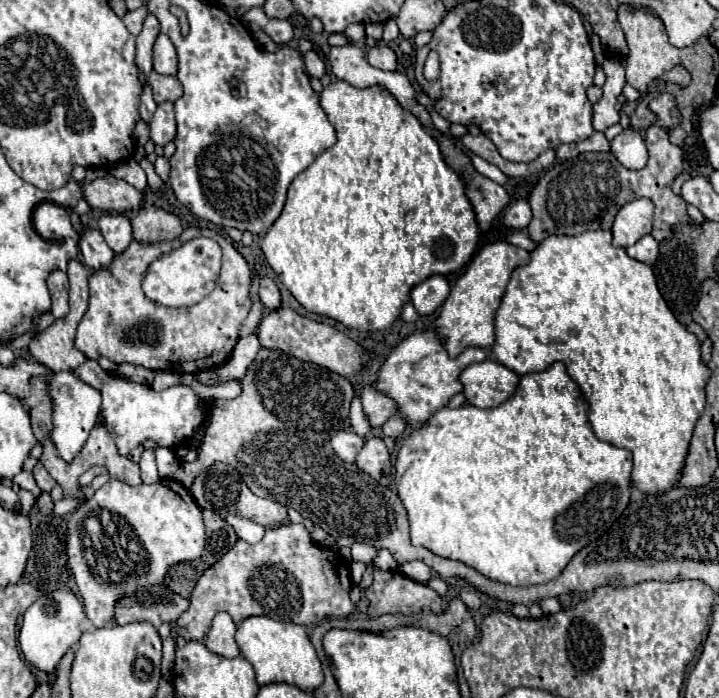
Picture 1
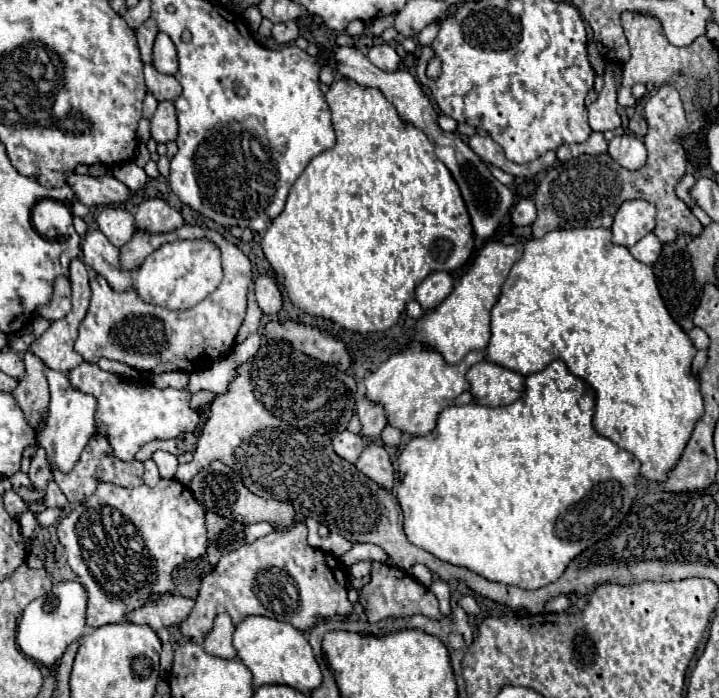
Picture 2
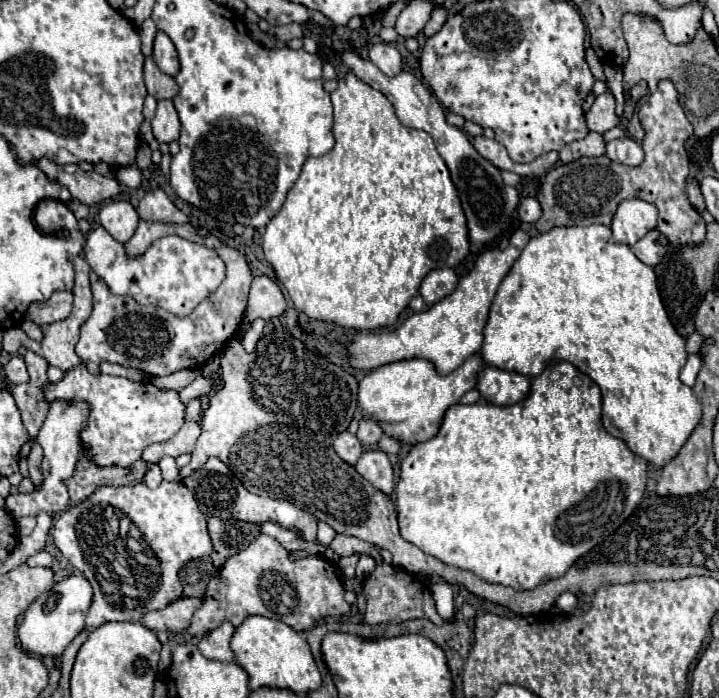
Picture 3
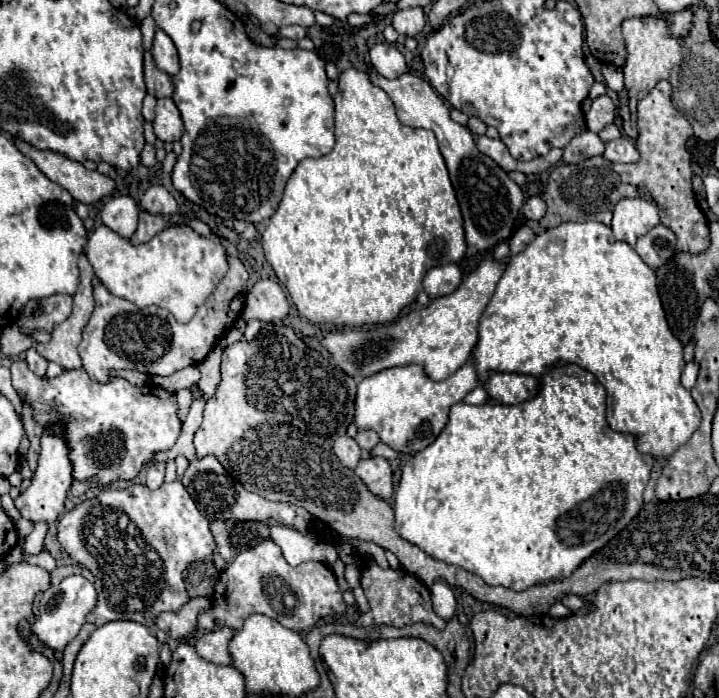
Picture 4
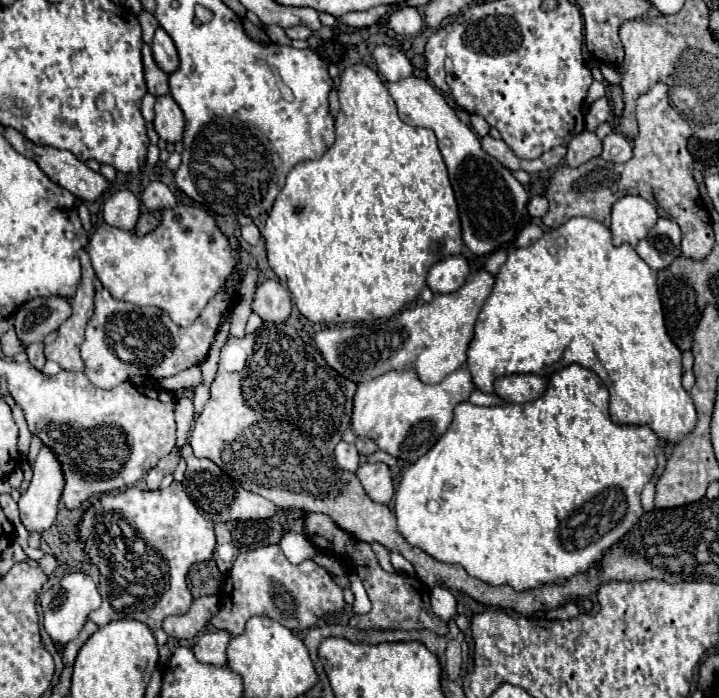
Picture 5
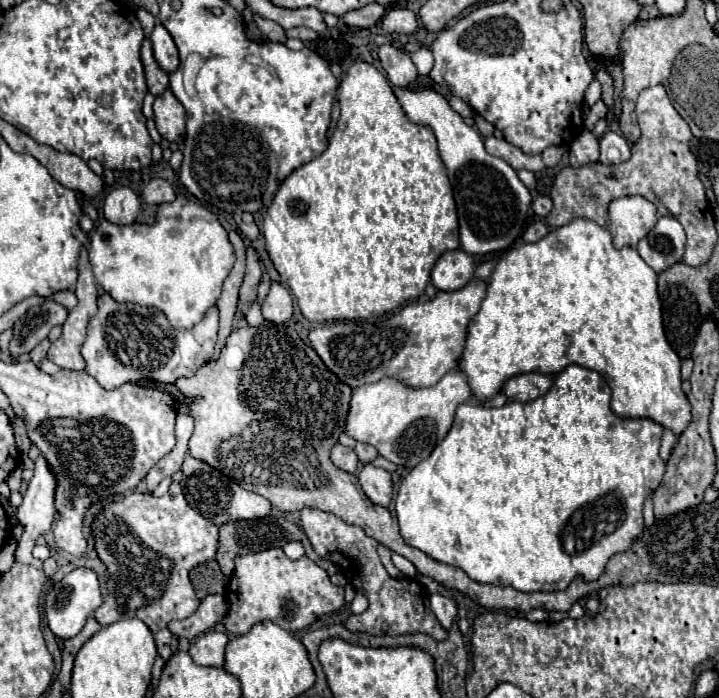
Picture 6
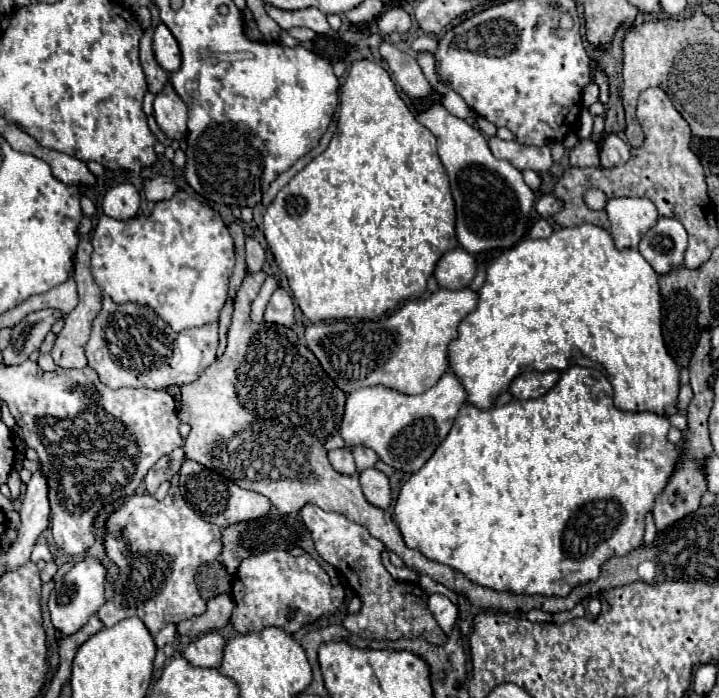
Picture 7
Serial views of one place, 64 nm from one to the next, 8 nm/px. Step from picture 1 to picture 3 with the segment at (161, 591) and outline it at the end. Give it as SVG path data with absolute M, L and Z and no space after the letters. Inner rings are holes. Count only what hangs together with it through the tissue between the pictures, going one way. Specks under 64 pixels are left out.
M178 598L170 602L162 610L146 612L140 618L140 624L144 624L150 630L168 630L168 632L182 632L188 628L190 618L196 608L200 608L200 598Z

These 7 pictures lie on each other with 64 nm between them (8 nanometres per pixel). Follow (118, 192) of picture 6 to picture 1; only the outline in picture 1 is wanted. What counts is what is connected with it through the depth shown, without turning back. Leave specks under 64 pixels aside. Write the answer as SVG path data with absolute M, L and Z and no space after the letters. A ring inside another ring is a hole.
M104 214L100 218L100 232L114 254L122 254L132 242L130 220L124 214Z

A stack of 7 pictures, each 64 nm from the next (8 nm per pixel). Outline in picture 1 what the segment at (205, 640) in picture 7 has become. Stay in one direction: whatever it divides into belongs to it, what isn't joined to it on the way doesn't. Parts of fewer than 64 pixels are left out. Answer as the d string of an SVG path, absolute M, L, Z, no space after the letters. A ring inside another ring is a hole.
M218 612L214 616L212 628L206 636L206 646L214 654L220 654L224 658L236 658L236 656L240 656L240 648L234 640L234 634L236 634L236 624L234 624L232 616L228 612Z

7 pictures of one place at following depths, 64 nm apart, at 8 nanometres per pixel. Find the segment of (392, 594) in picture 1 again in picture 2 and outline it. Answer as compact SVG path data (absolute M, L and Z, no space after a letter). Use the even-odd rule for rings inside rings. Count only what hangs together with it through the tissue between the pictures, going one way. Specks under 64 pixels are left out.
M384 562L372 564L372 580L370 580L370 584L366 584L362 588L362 592L366 592L366 598L368 598L366 616L370 622L378 622L388 616L398 618L398 616L414 616L414 614L424 614L424 616L430 616L436 620L442 618L438 598L432 594L432 590L428 590L420 582L416 582L408 572L392 568Z

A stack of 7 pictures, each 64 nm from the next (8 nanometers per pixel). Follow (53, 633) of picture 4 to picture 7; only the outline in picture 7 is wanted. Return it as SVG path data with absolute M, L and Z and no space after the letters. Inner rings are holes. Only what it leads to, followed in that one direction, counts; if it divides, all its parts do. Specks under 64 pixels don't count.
M90 558L90 560L80 560L74 564L74 568L70 572L66 572L62 576L62 580L56 582L54 590L50 592L50 600L48 600L48 610L50 610L50 620L52 626L64 634L76 634L92 614L98 612L98 608L106 602L104 598L104 582L106 582L106 570L104 566Z

